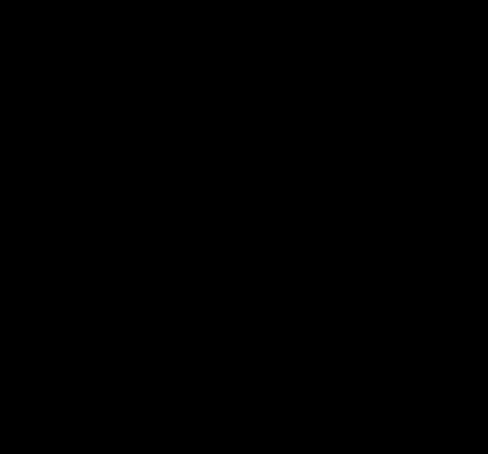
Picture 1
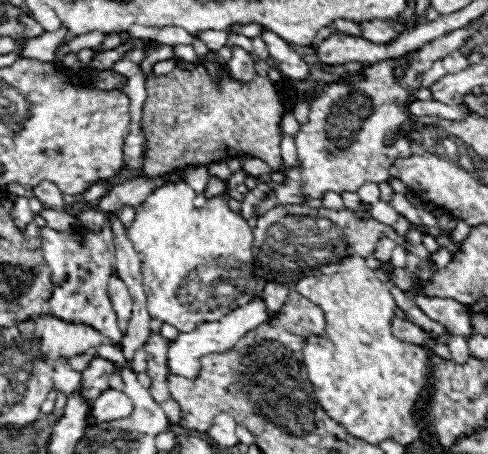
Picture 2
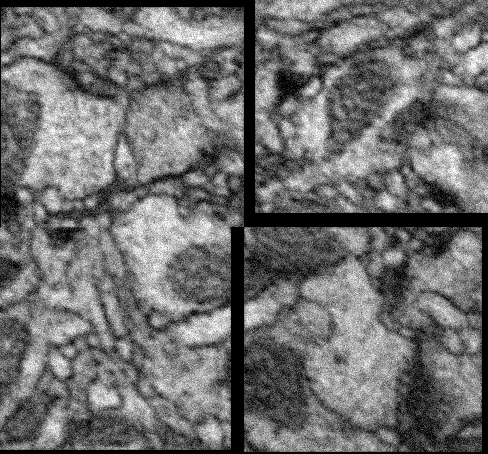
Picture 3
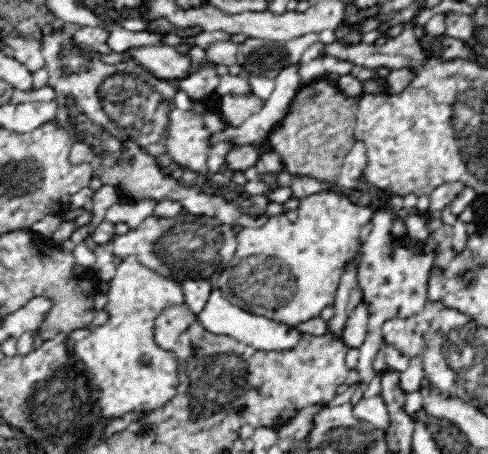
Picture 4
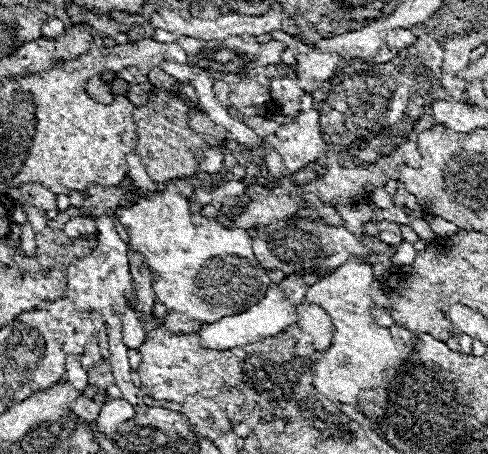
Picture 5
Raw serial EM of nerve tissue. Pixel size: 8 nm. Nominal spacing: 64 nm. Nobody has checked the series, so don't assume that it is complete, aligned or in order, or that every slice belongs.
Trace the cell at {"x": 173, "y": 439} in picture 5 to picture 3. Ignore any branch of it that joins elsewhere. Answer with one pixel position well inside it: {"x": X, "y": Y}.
{"x": 122, "y": 434}

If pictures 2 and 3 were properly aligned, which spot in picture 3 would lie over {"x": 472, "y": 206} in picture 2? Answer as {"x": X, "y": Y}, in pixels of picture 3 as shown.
{"x": 483, "y": 197}

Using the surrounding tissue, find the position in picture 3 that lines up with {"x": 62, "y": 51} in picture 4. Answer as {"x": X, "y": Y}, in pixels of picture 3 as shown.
{"x": 433, "y": 36}

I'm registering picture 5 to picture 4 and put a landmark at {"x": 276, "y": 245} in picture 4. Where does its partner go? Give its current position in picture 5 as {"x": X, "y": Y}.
{"x": 211, "y": 245}

